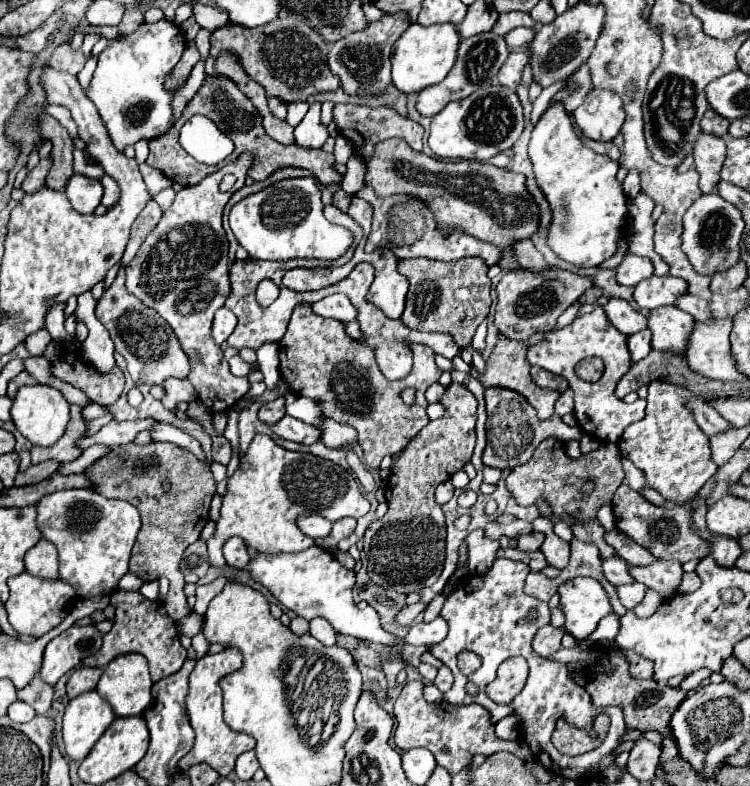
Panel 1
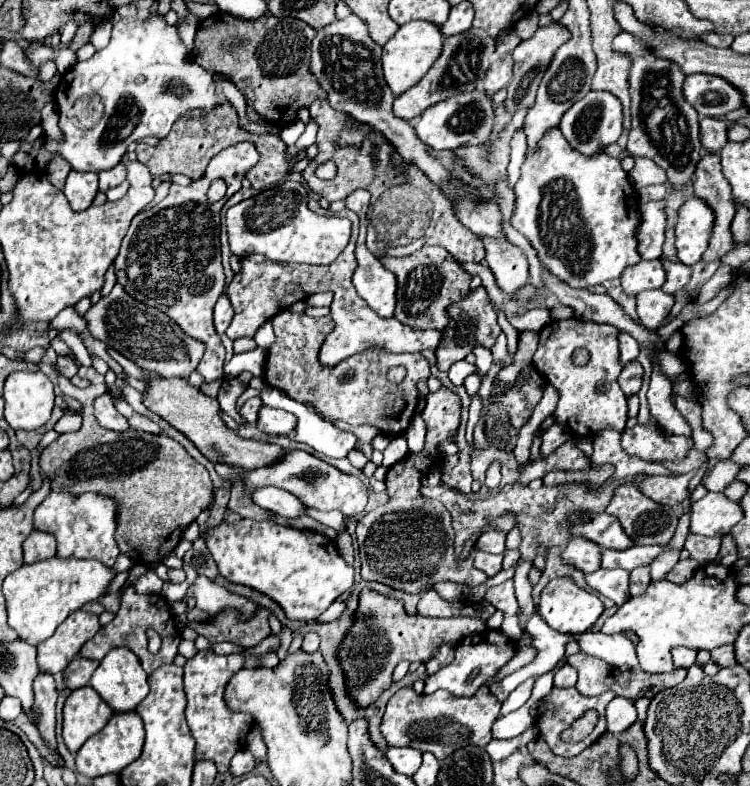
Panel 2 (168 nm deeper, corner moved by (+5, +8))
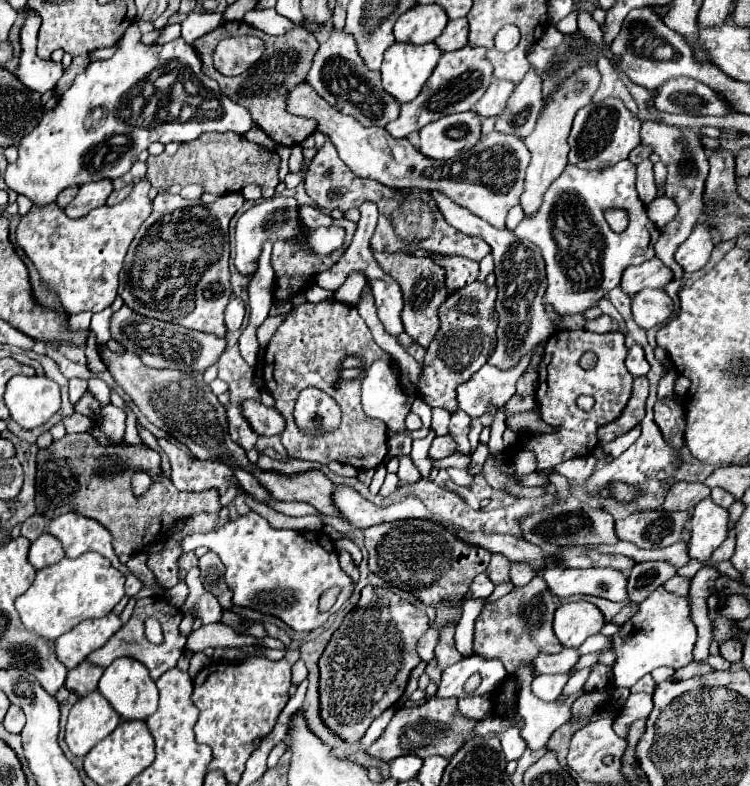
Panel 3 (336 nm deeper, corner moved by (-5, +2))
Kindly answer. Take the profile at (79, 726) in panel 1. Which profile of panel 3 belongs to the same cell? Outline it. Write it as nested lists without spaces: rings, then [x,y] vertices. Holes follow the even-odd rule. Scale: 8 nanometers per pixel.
[[[93,691],[71,707],[65,743],[73,755],[85,757],[99,741],[115,731],[119,721],[117,711],[99,695],[99,691]]]

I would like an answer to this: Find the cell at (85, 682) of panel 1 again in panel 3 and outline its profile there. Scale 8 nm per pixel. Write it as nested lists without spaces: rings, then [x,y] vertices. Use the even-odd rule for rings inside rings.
[[[83,661],[79,663],[75,669],[71,669],[67,673],[67,681],[65,681],[65,687],[75,693],[77,697],[85,697],[89,693],[93,693],[97,689],[97,683],[103,675],[103,667],[99,665],[93,665],[89,661]]]

